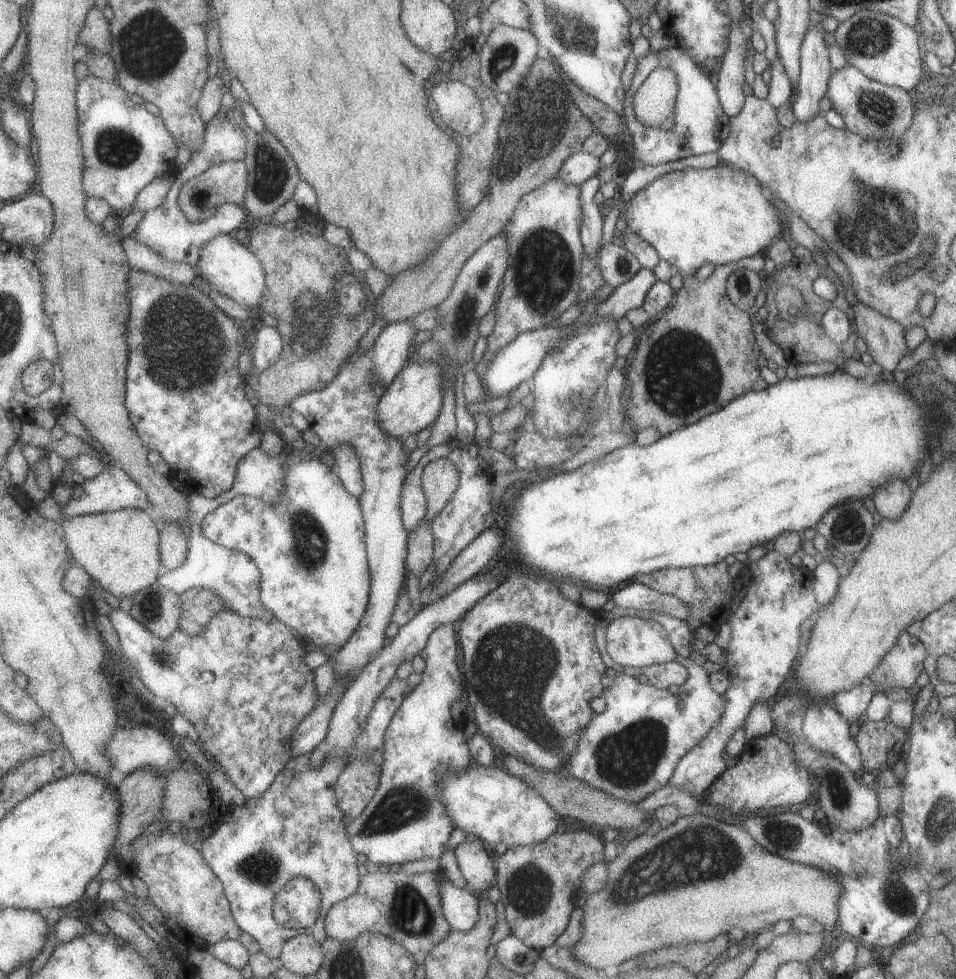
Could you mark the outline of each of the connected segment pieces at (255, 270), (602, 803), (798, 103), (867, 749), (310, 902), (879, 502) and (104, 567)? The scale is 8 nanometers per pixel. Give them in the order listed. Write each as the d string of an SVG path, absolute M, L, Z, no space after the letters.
M221 235L206 244L203 247L197 270L199 276L205 278L219 292L259 313L260 304L267 288L267 271L263 266L263 261L252 251L252 248L243 246L241 238L232 239L227 235Z
M509 753L504 754L504 765L507 772L513 776L521 778L525 783L530 784L561 817L573 816L578 820L583 820L587 824L597 824L597 826L611 826L618 829L619 826L635 827L635 824L644 822L648 816L642 813L635 805L617 800L596 788L590 787L586 782L573 776L561 778L563 774L553 774L546 770L539 770L531 764L524 763L516 756Z
M812 13L811 26L805 33L800 48L800 71L790 108L794 118L802 123L810 121L819 113L819 100L826 94L832 73L828 50L823 40L824 30L815 25L823 16Z
M888 718L863 720L855 740L860 750L862 767L876 776L881 771L891 770L903 756L901 749L905 747L908 734L907 730L897 727Z
M308 878L293 879L277 896L274 915L285 928L303 932L313 926L322 913L322 892Z
M890 480L889 484L879 487L872 496L874 507L883 519L897 520L907 504L911 500L911 492L907 488L907 482L899 482L899 480Z
M49 494L38 504L38 511L63 525L74 563L85 567L97 585L119 599L133 598L139 591L158 582L164 571L160 551L161 524L141 509L129 507L67 519L62 514L61 504Z

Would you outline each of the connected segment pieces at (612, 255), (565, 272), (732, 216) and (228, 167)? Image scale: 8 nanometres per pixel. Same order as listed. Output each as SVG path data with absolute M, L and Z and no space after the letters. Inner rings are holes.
M603 243L597 259L602 279L613 288L633 279L642 268L632 253L613 243Z
M551 179L521 199L505 227L510 244L509 266L496 303L496 329L487 338L487 347L475 370L486 394L479 402L489 398L484 378L498 352L521 333L549 327L553 320L580 300L584 259L580 190L580 186L567 184L563 179Z
M729 164L699 170L686 168L667 173L638 190L621 208L621 218L626 226L649 243L661 259L666 260L682 275L695 275L699 267L707 262L715 268L764 254L773 240L781 237L784 232L778 211L764 195L758 180L752 174L734 169Z
M243 159L227 161L217 166L212 166L195 179L188 180L181 186L179 206L192 223L200 223L214 217L217 208L225 203L243 204L248 189L248 164Z

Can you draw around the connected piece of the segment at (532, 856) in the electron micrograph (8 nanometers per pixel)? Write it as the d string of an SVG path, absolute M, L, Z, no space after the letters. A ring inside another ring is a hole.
M571 830L569 832L555 833L545 842L531 845L510 847L506 853L496 856L497 865L497 886L501 892L501 901L504 904L505 914L511 934L517 935L527 946L542 949L555 945L557 938L567 930L571 922L571 912L575 910L575 899L577 894L581 894L582 877L586 870L595 863L604 863L604 844L601 840L587 832L587 830Z

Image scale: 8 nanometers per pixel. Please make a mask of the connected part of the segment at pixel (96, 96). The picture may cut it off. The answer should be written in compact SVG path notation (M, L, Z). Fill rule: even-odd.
M89 74L78 82L78 113L78 129L86 156L86 193L89 198L107 201L115 212L131 211L146 186L174 169L176 138L166 130L161 116L155 116L145 104L132 102L126 88L95 75Z

